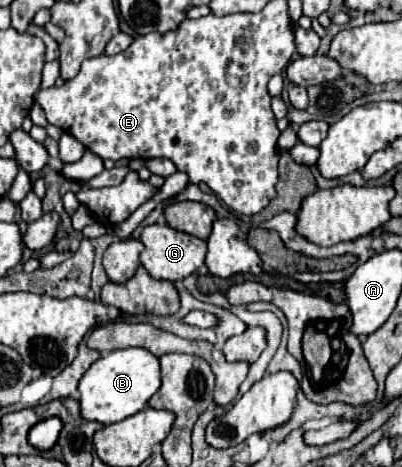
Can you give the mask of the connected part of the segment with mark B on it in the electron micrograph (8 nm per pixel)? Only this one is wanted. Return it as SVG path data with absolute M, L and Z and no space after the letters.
M124 348L114 350L98 358L82 376L80 410L84 420L96 420L100 424L114 424L148 406L148 400L160 388L160 362L146 348Z

